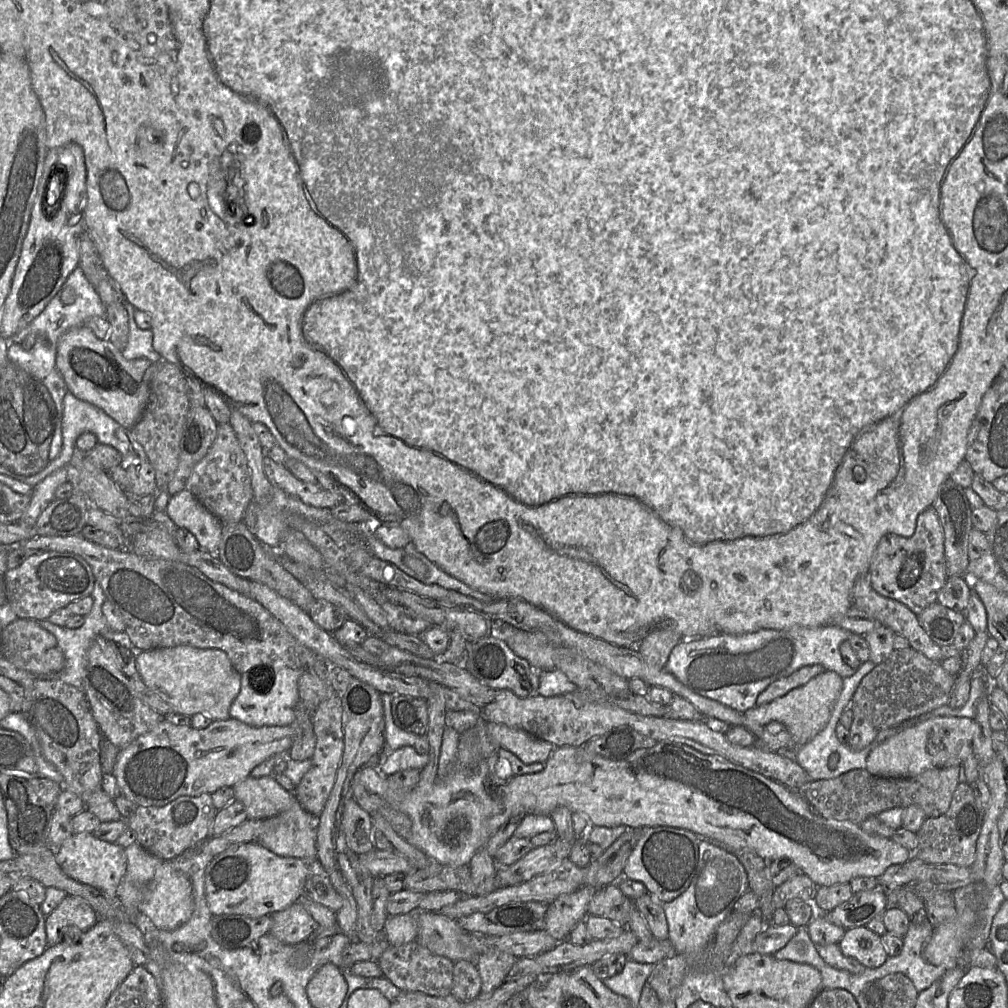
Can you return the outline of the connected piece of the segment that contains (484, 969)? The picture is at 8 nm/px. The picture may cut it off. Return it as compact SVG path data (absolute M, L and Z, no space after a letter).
M490 951L477 956L475 966L479 971L482 986L480 995L489 995L508 975L516 957L504 951Z

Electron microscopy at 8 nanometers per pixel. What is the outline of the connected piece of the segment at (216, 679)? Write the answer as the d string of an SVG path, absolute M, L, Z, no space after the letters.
M189 645L136 651L138 674L147 687L168 703L176 714L205 714L212 720L227 720L230 707L241 688L238 673L227 655L219 649L201 649Z

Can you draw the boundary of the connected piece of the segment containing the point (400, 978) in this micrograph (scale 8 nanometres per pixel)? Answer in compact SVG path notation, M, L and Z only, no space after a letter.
M415 940L390 946L379 958L378 964L382 969L383 977L390 980L400 991L422 992L435 997L451 994L454 962L432 953Z

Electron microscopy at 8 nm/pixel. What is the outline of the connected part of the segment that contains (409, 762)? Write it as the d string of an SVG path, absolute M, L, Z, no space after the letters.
M402 746L395 751L383 751L376 759L377 770L385 776L395 774L406 769L423 769L429 761L429 754L418 754L414 747Z

